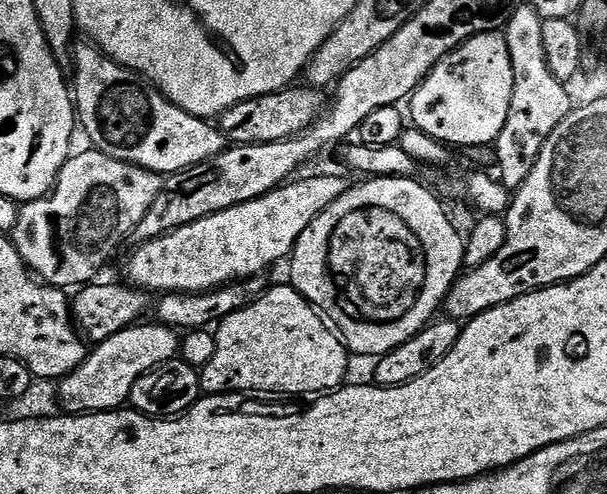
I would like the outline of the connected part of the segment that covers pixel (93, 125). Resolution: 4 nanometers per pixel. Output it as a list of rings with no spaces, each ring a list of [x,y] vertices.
[[[94,43],[77,44],[74,49],[74,104],[78,125],[88,136],[93,150],[119,161],[149,169],[151,173],[175,175],[178,171],[206,163],[226,148],[226,138],[211,120],[195,117],[178,107],[148,78],[107,57]]]

